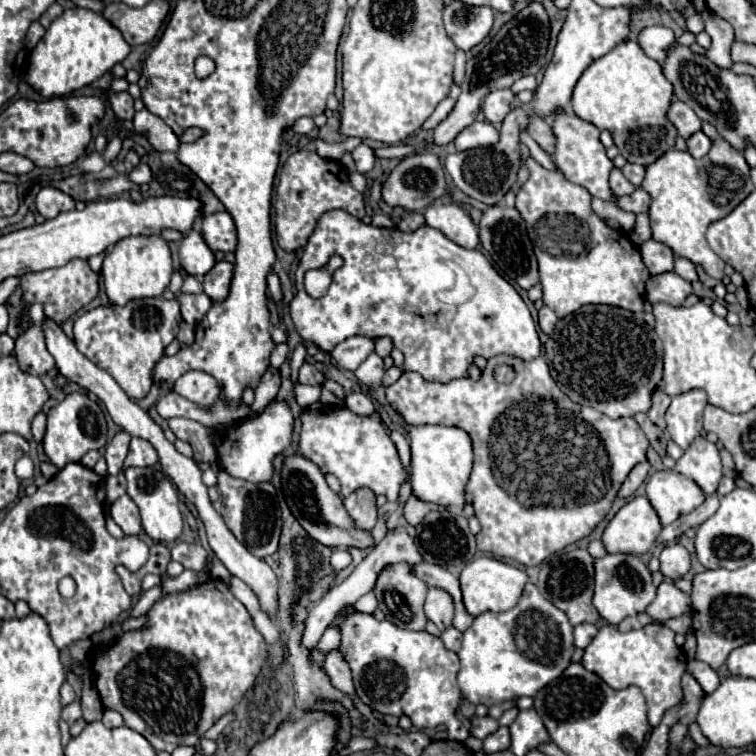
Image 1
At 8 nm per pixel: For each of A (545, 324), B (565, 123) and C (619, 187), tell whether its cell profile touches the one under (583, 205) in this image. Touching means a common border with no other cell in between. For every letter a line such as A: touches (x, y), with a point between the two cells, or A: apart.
A: touches (552, 309)
B: touches (574, 183)
C: apart

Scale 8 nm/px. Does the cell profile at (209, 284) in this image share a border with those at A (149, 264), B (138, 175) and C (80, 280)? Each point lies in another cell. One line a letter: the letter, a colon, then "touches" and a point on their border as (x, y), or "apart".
A: apart
B: apart
C: apart

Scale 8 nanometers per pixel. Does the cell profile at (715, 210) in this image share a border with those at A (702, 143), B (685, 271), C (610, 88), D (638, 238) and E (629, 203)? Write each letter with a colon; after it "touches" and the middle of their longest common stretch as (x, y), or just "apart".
A: touches (694, 157)
B: touches (688, 259)
C: touches (660, 156)
D: touches (649, 225)
E: touches (648, 195)

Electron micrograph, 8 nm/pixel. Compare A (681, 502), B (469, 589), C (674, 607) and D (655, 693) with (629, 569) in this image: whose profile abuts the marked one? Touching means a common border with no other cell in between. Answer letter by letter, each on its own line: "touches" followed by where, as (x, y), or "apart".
A: apart
B: apart
C: touches (652, 600)
D: touches (609, 623)

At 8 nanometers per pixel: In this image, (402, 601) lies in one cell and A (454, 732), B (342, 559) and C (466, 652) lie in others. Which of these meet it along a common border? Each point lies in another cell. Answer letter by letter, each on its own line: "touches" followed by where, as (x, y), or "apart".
A: touches (403, 628)
B: apart
C: apart

